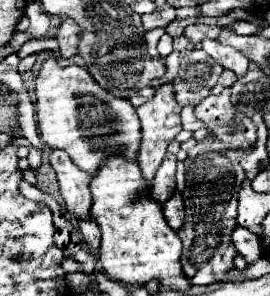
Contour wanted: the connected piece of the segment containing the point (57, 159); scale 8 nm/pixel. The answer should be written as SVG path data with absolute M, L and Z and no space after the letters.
M53 150L49 158L51 158L53 170L57 172L57 182L61 190L59 194L63 198L63 204L59 204L62 210L73 214L79 220L89 220L91 176L79 170L63 150Z

